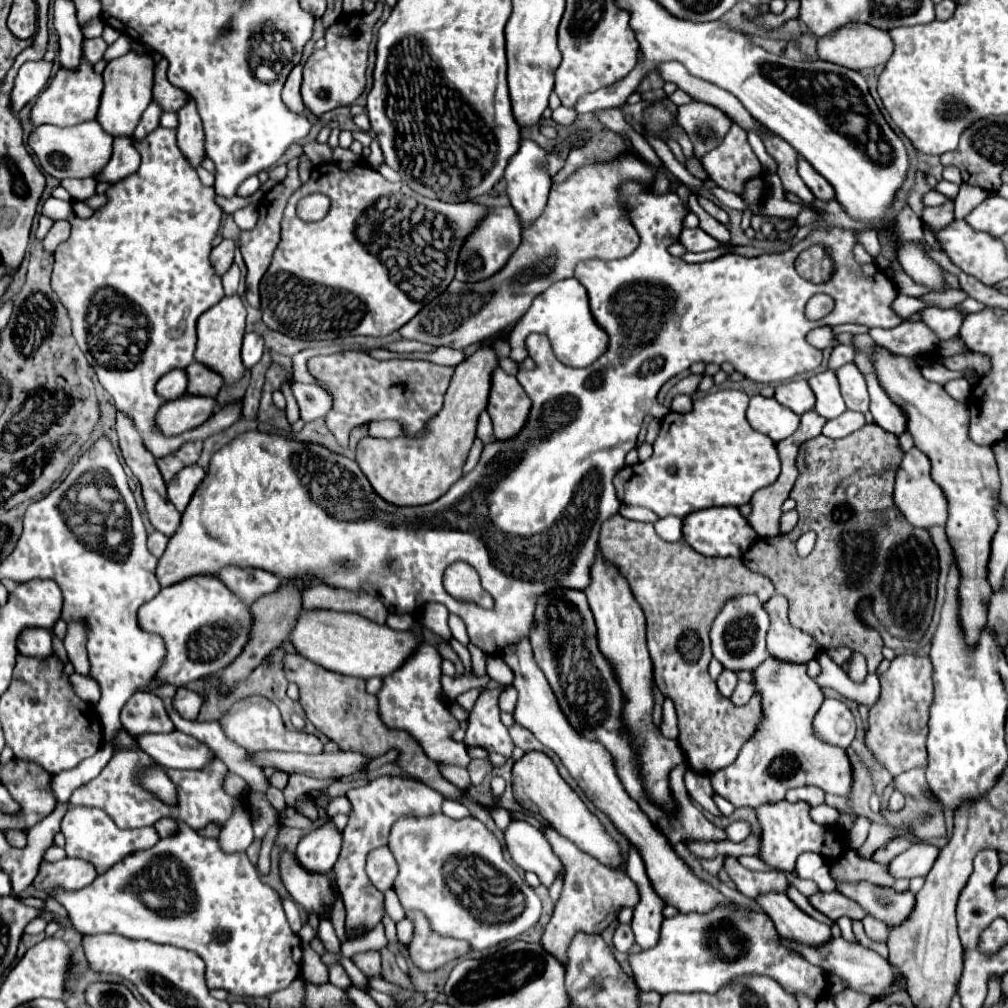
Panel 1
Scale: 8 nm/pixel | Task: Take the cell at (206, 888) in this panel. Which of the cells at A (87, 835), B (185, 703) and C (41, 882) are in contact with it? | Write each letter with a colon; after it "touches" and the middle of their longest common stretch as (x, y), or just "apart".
A: touches (128, 855)
B: apart
C: touches (73, 890)

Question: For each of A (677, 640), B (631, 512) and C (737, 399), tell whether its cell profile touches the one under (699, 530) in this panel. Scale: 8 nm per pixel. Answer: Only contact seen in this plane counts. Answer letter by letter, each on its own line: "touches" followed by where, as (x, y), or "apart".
A: touches (708, 555)
B: apart
C: touches (711, 506)

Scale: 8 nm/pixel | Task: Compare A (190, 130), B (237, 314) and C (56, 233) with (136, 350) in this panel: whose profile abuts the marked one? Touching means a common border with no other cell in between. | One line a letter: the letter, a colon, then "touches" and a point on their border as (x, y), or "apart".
A: touches (182, 153)
B: touches (196, 323)
C: touches (69, 232)

